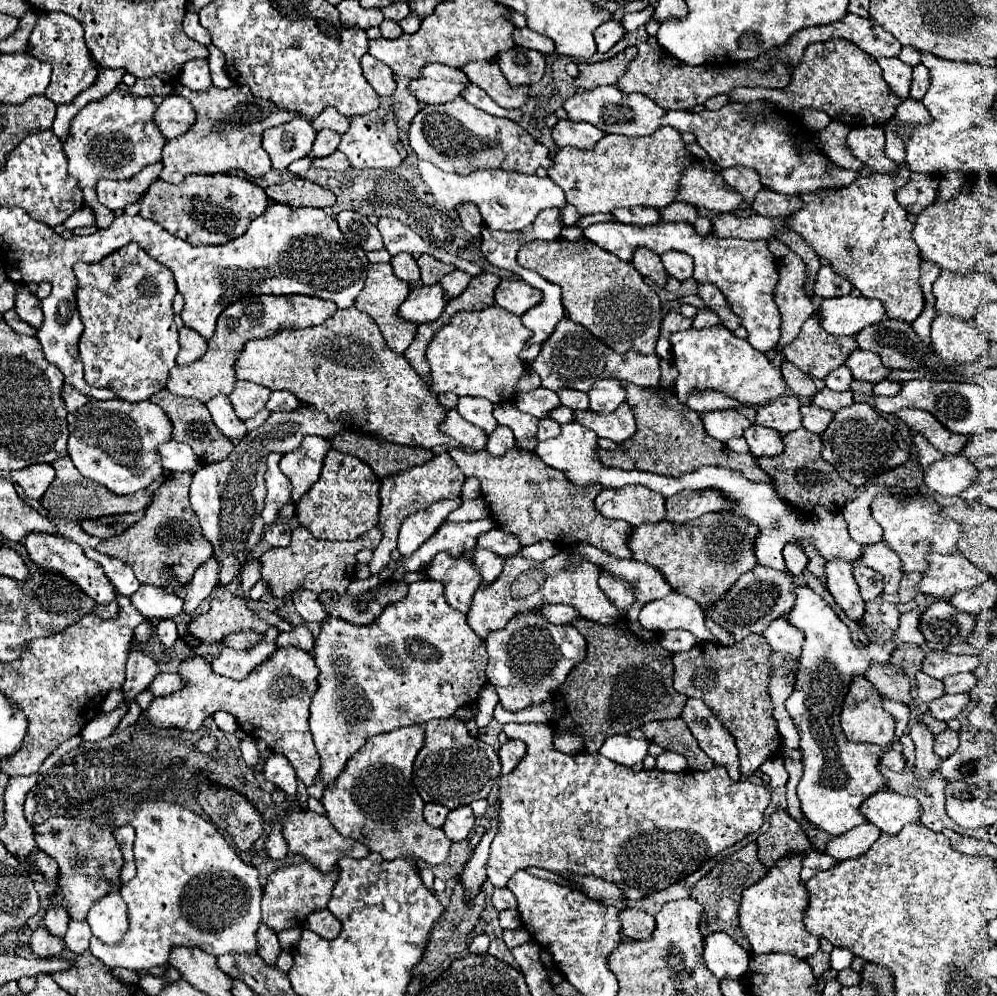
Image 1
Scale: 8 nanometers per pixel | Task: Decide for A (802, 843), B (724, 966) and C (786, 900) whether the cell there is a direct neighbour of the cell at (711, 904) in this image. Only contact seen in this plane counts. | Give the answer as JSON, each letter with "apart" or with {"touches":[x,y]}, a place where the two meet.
{"A":{"touches":[758,857]},"B":{"touches":[731,938]},"C":{"touches":[739,907]}}

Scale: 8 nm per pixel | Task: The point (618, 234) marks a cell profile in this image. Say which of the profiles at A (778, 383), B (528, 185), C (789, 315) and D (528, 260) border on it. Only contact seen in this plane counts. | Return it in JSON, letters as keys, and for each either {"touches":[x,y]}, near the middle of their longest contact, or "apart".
{"A":{"touches":[756,349]},"B":"apart","C":{"touches":[773,292]},"D":{"touches":[606,250]}}

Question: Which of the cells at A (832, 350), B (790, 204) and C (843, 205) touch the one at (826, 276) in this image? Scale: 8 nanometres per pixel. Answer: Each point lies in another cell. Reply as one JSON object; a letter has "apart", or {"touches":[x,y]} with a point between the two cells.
{"A":"apart","B":"apart","C":{"touches":[842,275]}}

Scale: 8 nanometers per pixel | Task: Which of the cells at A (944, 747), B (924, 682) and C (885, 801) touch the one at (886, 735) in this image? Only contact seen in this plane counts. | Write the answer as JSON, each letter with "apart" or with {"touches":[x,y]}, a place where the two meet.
{"A":"apart","B":"apart","C":"apart"}

